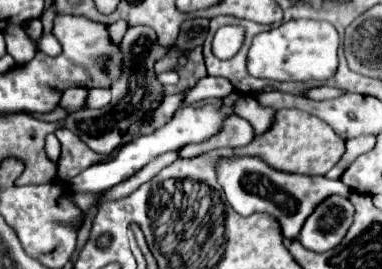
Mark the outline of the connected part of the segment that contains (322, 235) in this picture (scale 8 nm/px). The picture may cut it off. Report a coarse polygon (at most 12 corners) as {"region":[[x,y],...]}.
{"region":[[343,196],[323,200],[299,242],[311,252],[333,250],[353,224]]}

